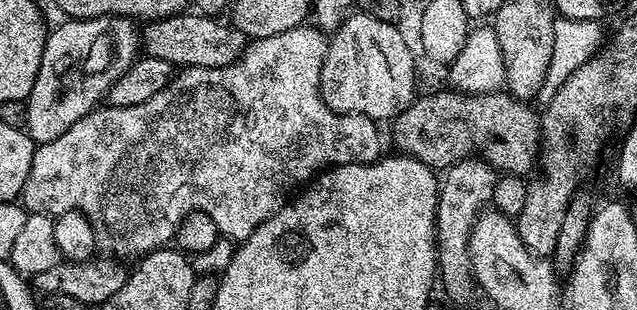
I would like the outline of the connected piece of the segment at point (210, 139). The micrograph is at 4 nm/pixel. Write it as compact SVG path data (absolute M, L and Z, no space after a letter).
M303 25L294 29L287 29L284 33L277 33L272 37L253 39L245 46L236 62L222 68L185 67L177 70L171 81L162 89L162 93L154 93L150 101L142 101L142 105L129 107L110 107L100 105L88 115L78 120L76 124L66 129L62 137L52 143L42 143L37 146L32 164L30 177L26 177L22 203L29 212L43 213L53 217L67 211L80 211L92 222L96 230L96 238L102 244L105 252L116 257L136 255L143 257L160 247L171 244L176 238L176 230L180 222L193 211L204 211L214 221L221 236L233 241L248 239L252 231L258 229L281 207L289 202L290 196L297 189L303 188L313 177L330 167L341 167L347 163L373 163L381 158L380 131L377 120L367 119L365 115L339 115L331 111L320 96L320 74L324 58L328 52L329 36L315 25Z

